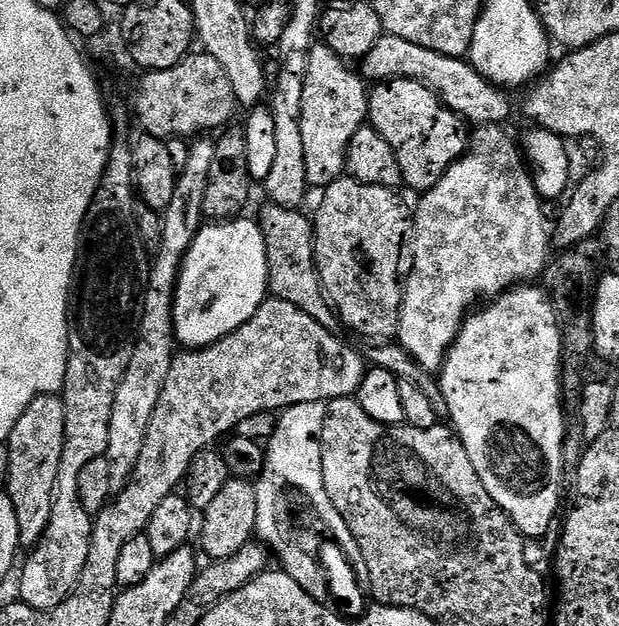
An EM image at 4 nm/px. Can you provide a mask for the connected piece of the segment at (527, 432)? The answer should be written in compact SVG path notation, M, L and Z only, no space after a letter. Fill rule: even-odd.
M537 284L514 286L513 289L506 290L498 298L492 299L486 306L489 306L486 310L478 309L466 317L453 342L453 347L449 350L448 356L445 357L445 363L442 364L439 371L441 391L447 400L449 409L448 421L457 437L460 438L463 448L467 448L467 456L471 456L471 464L475 464L475 472L479 472L479 480L483 484L483 488L487 488L491 500L495 500L495 504L499 504L499 508L503 508L505 515L513 521L513 525L521 531L526 539L541 540L554 529L553 517L556 516L557 509L561 506L561 474L563 475L565 470L563 464L565 413L561 411L561 333L559 324L553 306L549 303L548 294Z

